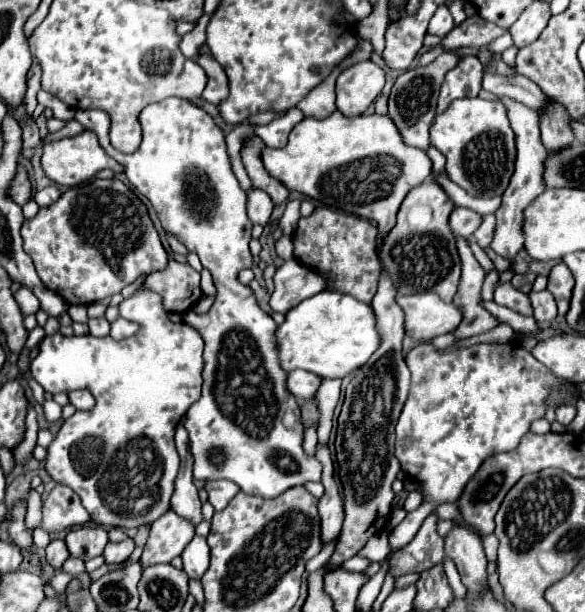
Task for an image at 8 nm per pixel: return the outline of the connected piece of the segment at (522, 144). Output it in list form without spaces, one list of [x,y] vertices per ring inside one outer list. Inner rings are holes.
[[[507,96],[501,98],[501,102],[507,106],[507,116],[511,120],[511,128],[515,132],[517,140],[517,160],[515,160],[515,172],[511,176],[511,182],[503,194],[503,204],[497,210],[497,230],[495,230],[495,240],[491,242],[491,248],[511,260],[521,248],[523,248],[523,208],[531,204],[537,196],[545,192],[543,184],[543,160],[547,158],[547,150],[541,144],[539,136],[539,114],[525,104],[519,104],[517,100],[509,100]]]

